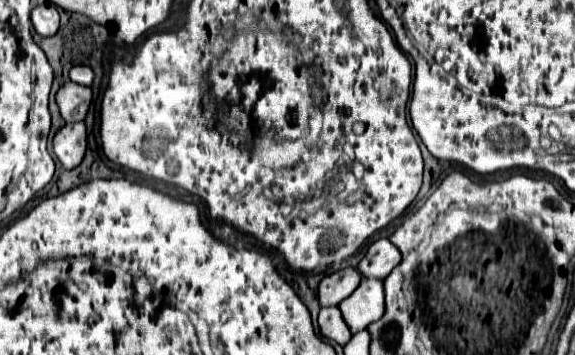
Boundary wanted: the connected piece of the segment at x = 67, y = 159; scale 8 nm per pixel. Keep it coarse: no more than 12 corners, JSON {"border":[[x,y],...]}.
{"border":[[85,122],[65,124],[53,152],[65,170],[81,164],[87,148]]}

